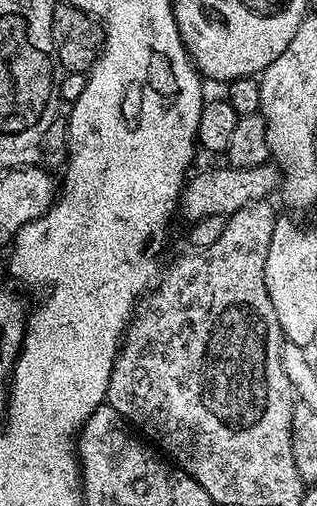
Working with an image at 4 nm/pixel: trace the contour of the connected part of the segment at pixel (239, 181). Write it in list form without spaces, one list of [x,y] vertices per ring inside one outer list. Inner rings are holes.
[[[266,163],[246,169],[224,168],[209,169],[206,173],[194,172],[188,178],[184,189],[181,190],[179,213],[180,216],[185,216],[189,223],[201,222],[209,216],[223,216],[228,219],[235,211],[253,205],[257,201],[272,198],[272,193],[276,194],[280,190],[281,171],[276,164]]]

